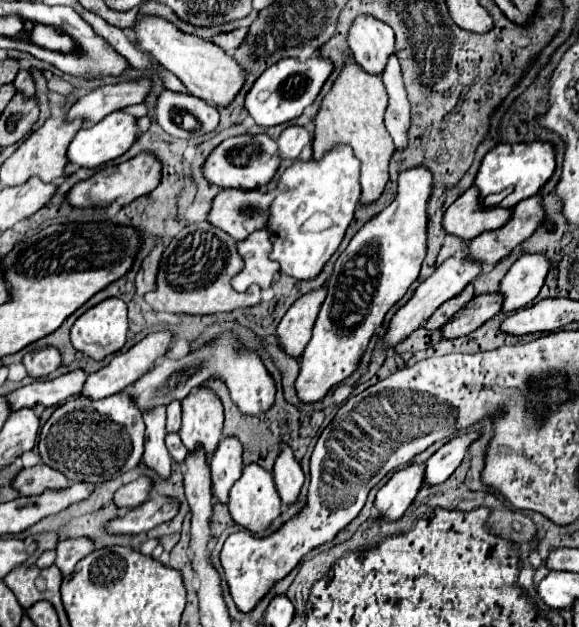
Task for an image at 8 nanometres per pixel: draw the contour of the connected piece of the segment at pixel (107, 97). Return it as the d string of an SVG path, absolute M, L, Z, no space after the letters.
M148 80L140 82L122 82L122 84L108 84L102 88L96 88L88 96L80 98L66 114L66 120L80 118L88 124L100 122L104 116L122 110L130 104L140 104L150 90Z

